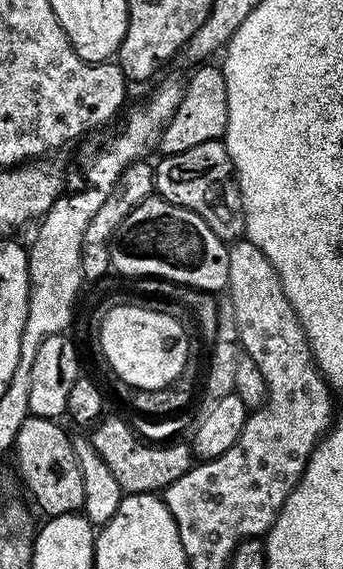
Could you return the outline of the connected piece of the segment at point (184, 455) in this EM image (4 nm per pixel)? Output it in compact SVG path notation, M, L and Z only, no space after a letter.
M104 416L90 430L89 440L97 451L97 455L105 461L105 467L113 471L117 483L121 483L124 494L129 493L159 493L168 489L181 475L191 470L193 464L193 450L186 440L179 441L176 445L167 445L158 449L155 445L146 445L138 441L131 434L131 429L119 417Z

